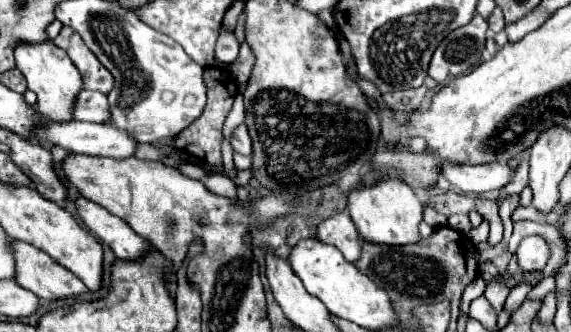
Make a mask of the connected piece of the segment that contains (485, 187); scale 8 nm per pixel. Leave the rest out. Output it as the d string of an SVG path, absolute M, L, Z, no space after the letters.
M446 162L442 166L442 176L462 192L482 194L508 184L512 178L512 170L498 162L490 162L490 164Z

